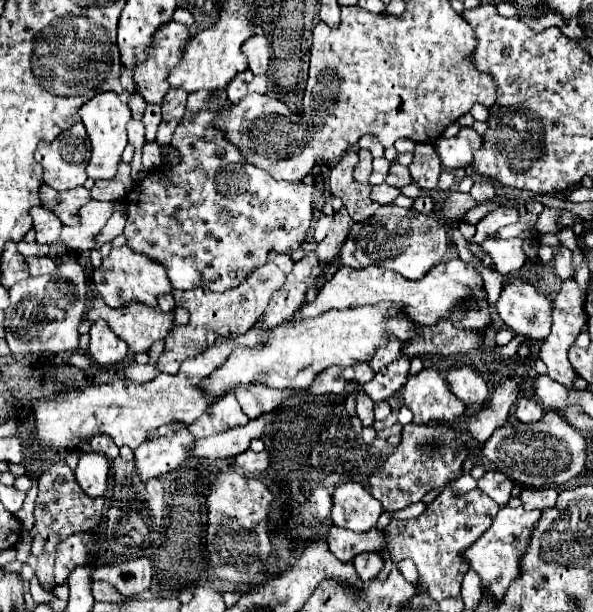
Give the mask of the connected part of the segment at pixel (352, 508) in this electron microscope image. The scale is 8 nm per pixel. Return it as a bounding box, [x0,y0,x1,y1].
[332,482,382,532]

